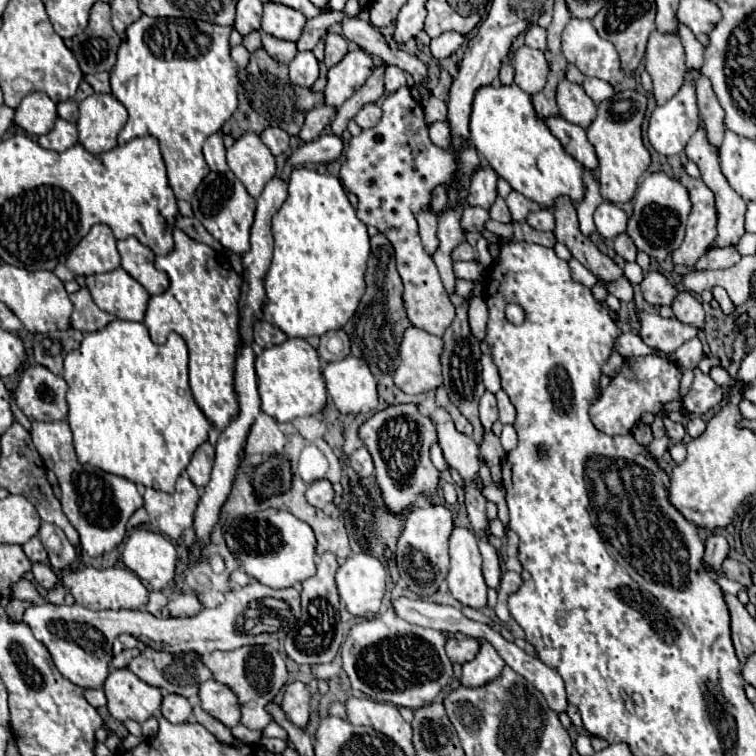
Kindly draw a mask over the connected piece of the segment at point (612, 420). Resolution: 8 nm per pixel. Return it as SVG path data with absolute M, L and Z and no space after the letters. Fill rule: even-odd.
M657 355L631 357L613 377L611 385L601 391L601 397L591 407L589 411L591 421L601 433L607 433L607 435L629 433L633 425L639 421L641 413L645 411L663 413L663 405L679 397L679 381L681 381L681 371L675 369L673 363Z

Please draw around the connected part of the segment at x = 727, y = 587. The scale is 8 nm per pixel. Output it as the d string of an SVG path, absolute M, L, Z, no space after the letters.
M719 577L719 587L725 591L725 593L731 593L731 595L737 595L739 591L747 591L745 585L737 583L737 581L731 581L727 577Z

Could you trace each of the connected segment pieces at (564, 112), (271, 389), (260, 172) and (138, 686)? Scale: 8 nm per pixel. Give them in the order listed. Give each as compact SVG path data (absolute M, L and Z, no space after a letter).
M563 79L557 89L557 105L559 105L559 113L565 121L575 123L583 129L587 129L597 115L597 105L583 91L583 87L577 83L571 83L567 79Z
M287 339L283 345L265 349L255 361L255 371L261 411L279 423L289 423L297 417L309 417L325 409L327 389L323 385L319 355L305 339Z
M245 133L227 149L227 163L253 199L261 195L265 183L277 173L273 153L255 133Z
M127 667L111 671L103 683L103 689L107 709L117 721L135 719L143 723L145 719L153 717L163 701L161 689L139 681L139 677L135 677L135 673L131 673Z

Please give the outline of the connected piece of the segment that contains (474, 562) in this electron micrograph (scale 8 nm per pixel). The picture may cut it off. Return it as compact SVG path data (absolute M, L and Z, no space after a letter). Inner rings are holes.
M455 527L449 537L451 567L447 585L451 595L467 607L483 609L487 605L487 585L481 575L481 553L477 537L469 529Z

